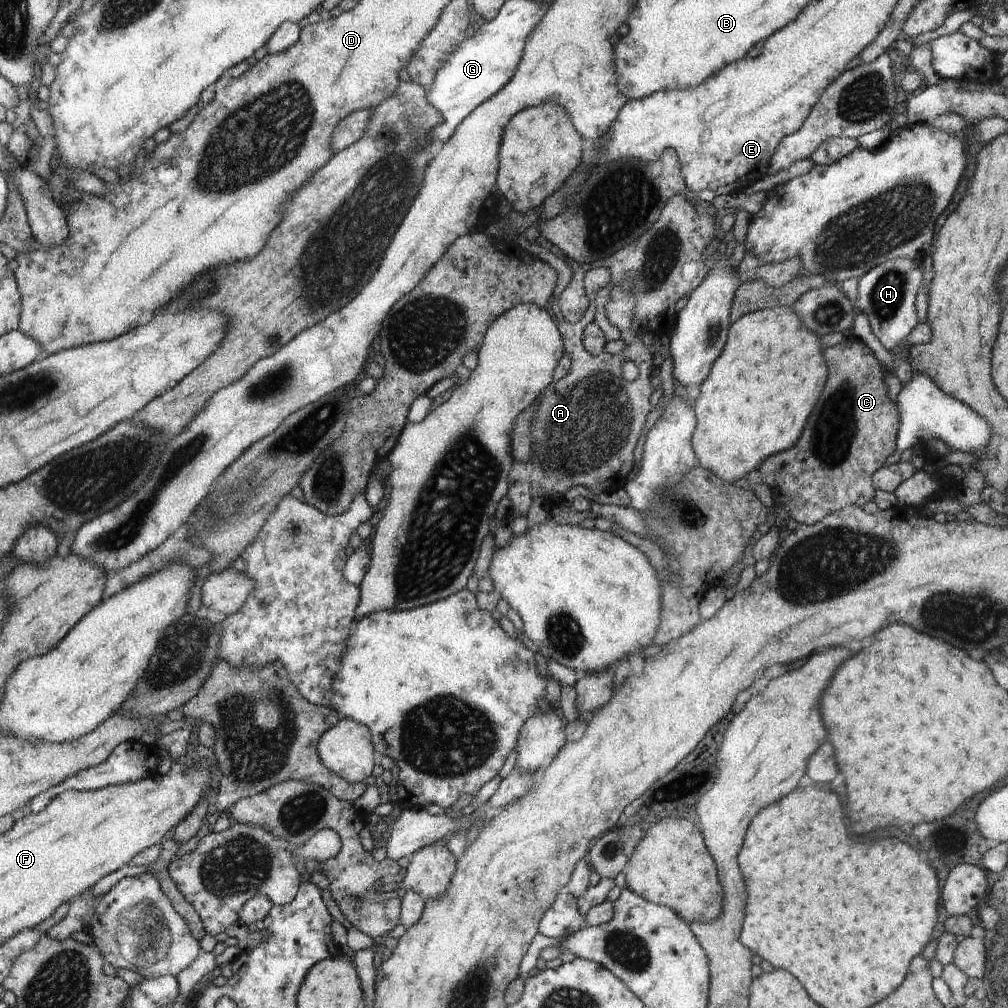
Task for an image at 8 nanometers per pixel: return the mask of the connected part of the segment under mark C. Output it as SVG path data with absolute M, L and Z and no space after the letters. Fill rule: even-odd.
M856 337L826 348L824 358L828 362L828 382L812 410L812 416L808 418L802 437L793 448L773 455L757 469L763 482L770 487L776 506L786 510L789 518L799 525L812 525L821 522L826 514L837 512L849 505L863 507L872 501L876 490L872 476L896 458L901 421L896 411L896 403L888 398L886 378L892 372Z

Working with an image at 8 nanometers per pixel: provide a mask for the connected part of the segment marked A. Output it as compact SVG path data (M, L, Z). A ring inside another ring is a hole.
M518 235L514 240L514 244L522 248L526 253L533 255L536 259L550 264L557 273L558 281L553 296L551 297L552 306L550 306L549 313L554 317L558 331L563 339L565 347L565 354L572 365L570 371L564 378L558 382L548 384L542 390L540 398L538 399L537 412L535 418L531 421L531 438L533 439L533 456L527 464L521 464L515 461L512 471L509 473L509 482L507 483L507 496L511 502L510 514L506 520L512 524L517 514L527 514L532 501L537 497L542 497L546 504L547 510L555 505L561 504L563 496L566 491L571 488L586 487L594 490L593 493L600 494L602 492L614 493L621 492L628 482L629 471L633 466L636 466L636 446L642 430L646 424L648 414L653 410L650 404L650 397L655 390L652 388L651 369L653 367L653 354L646 351L644 344L639 340L639 334L632 334L630 331L632 323L632 315L636 302L634 301L631 292L628 293L628 285L615 286L610 291L611 300L606 304L606 311L608 312L608 320L612 325L615 325L621 332L621 339L624 340L625 348L623 352L618 355L612 355L604 352L603 354L593 356L589 354L584 348L582 336L588 324L595 320L596 315L596 296L601 288L611 281L611 274L607 268L596 267L584 271L584 287L589 300L589 308L584 313L584 316L576 323L567 322L561 314L558 307L558 301L562 292L567 288L570 269L562 258L558 258L552 252L542 248L537 243L530 243L526 241L522 235ZM625 361L632 361L640 369L640 378L633 382L627 382L622 378L622 366Z

